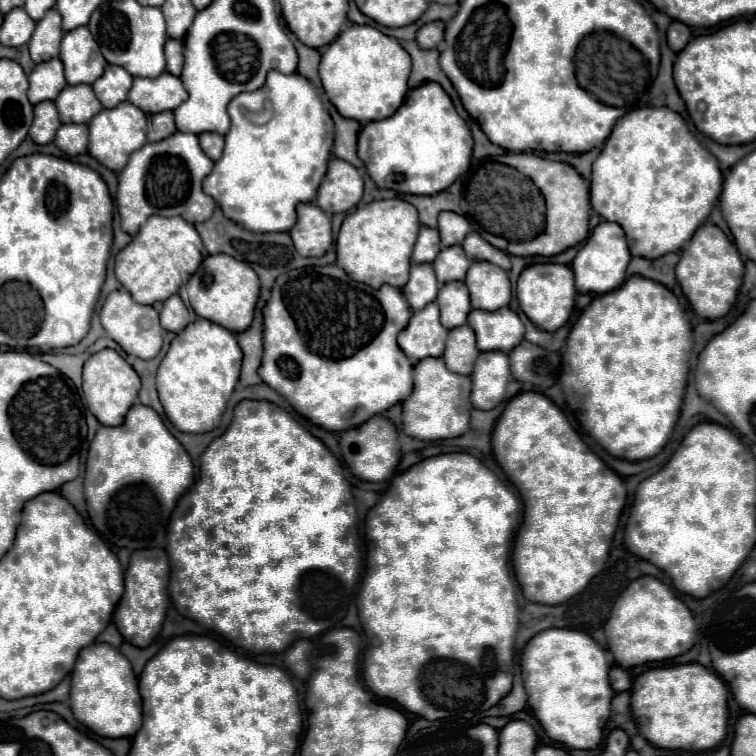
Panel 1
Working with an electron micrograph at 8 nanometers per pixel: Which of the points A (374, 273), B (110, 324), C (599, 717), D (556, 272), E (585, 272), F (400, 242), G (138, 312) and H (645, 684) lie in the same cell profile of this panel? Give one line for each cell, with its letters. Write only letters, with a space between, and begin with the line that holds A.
A F
B G
C
D
E
H

